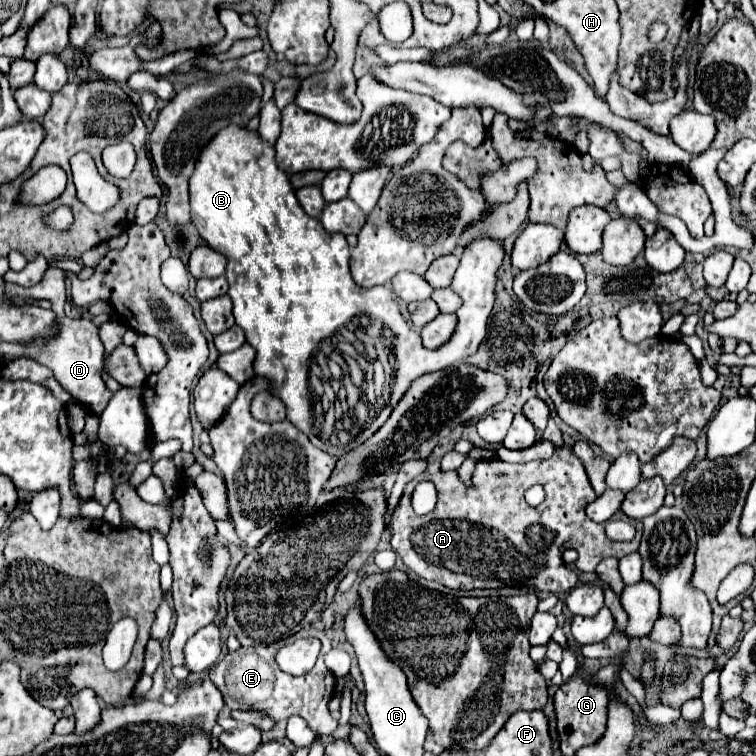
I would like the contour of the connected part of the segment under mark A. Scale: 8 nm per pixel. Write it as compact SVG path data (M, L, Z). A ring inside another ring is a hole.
M556 447L550 459L518 465L500 459L478 461L470 485L464 485L456 471L426 471L406 485L392 513L390 545L408 569L448 589L532 587L564 593L564 549L578 551L578 571L594 571L604 557L624 557L610 553L636 551L642 541L640 525L632 541L610 541L604 533L604 523L594 523L584 513L586 505L594 499L596 493L584 465L570 447ZM420 481L432 481L438 491L436 509L422 517L416 515L410 505L410 487L416 487ZM536 483L546 489L546 501L540 507L528 507L524 491Z

